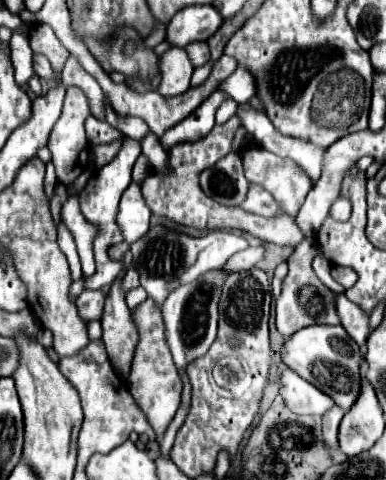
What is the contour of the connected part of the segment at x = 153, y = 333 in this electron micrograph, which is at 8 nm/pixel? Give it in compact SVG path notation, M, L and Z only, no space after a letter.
M148 297L142 305L138 305L132 311L132 319L138 329L138 343L136 343L136 351L134 351L134 359L132 359L130 377L128 377L128 391L134 397L134 401L138 403L138 407L142 409L142 413L146 415L154 433L158 437L162 437L168 423L172 421L174 413L180 407L182 381L178 377L178 369L174 365L172 353L166 343L164 319L162 319L162 311L158 309L158 305Z

